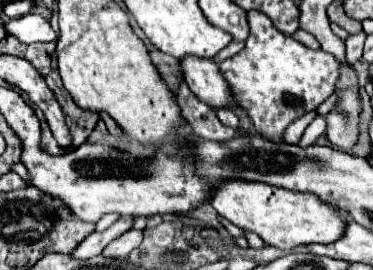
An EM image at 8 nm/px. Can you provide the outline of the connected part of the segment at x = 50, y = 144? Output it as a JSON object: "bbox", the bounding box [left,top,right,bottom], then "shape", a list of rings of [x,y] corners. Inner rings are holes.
{"bbox":[34,108,68,156],"shape":[[[34,108],[34,112],[36,112],[36,116],[40,118],[40,124],[42,124],[42,148],[44,148],[48,154],[54,154],[54,156],[64,154],[68,148],[58,146],[58,142],[54,140],[52,132],[50,132],[50,128],[48,128],[48,122],[46,122],[46,118],[44,118],[42,110],[40,110],[40,108]]]}

